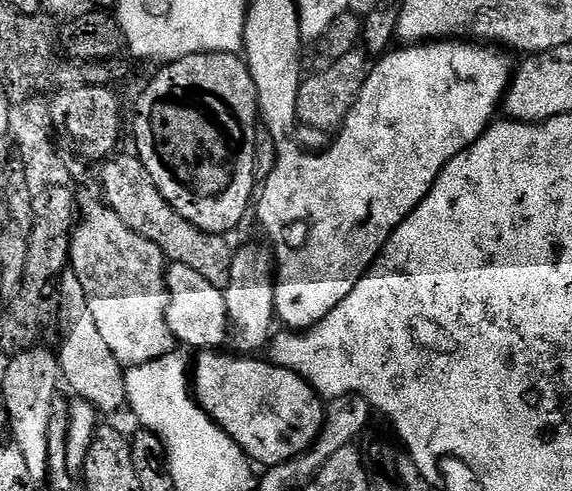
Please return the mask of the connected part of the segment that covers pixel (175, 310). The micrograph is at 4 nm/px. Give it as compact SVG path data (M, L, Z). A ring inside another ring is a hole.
M171 263L167 268L167 324L171 334L182 346L184 343L187 347L195 347L194 349L222 348L226 339L228 342L231 325L222 290L209 285L209 281L205 281L197 269Z

